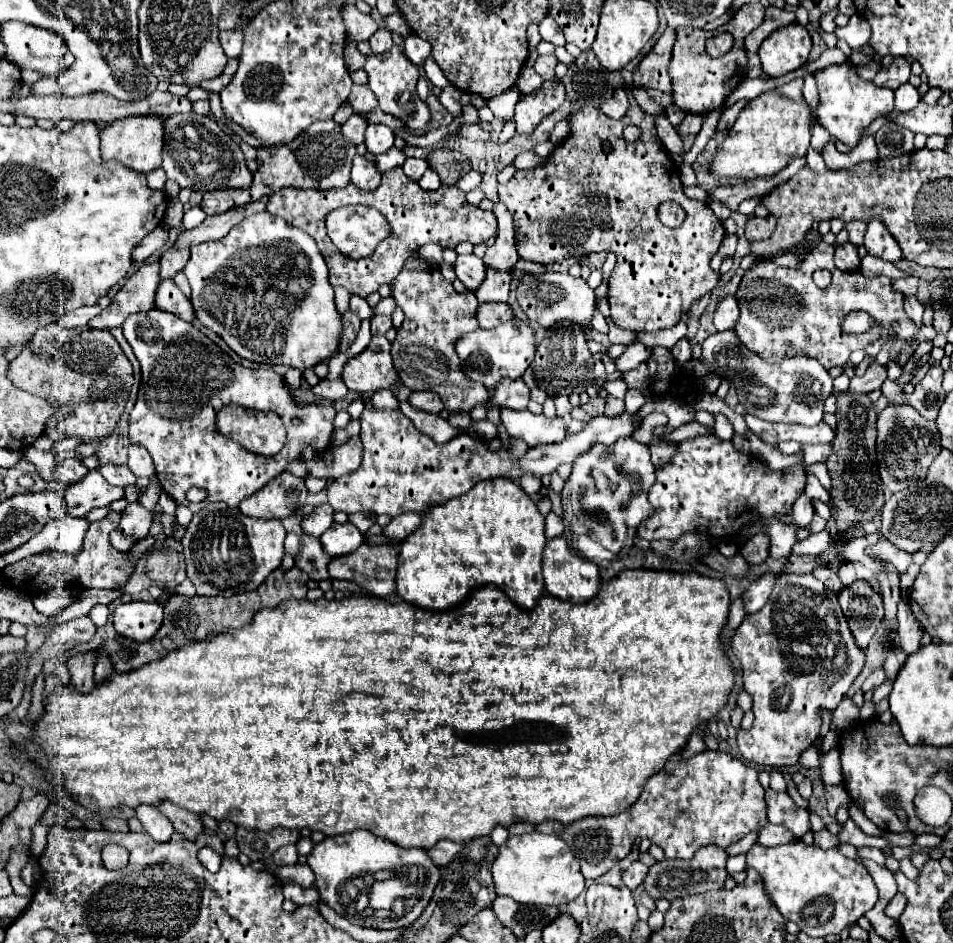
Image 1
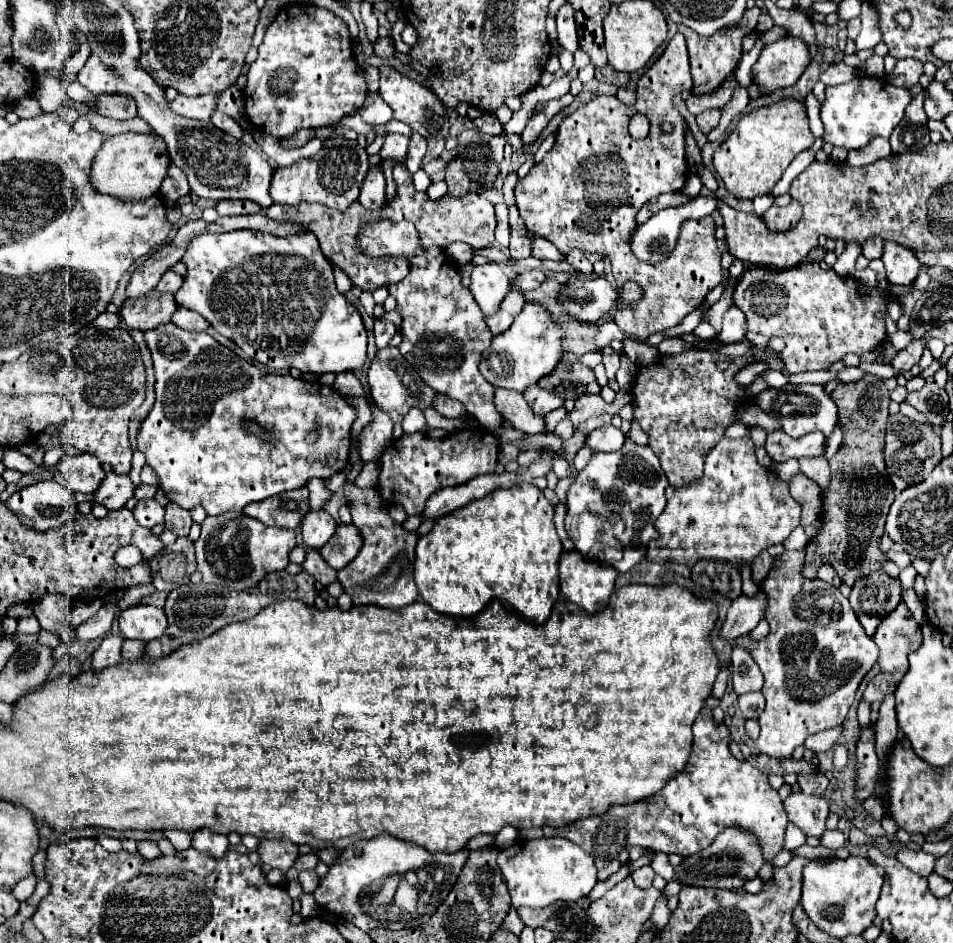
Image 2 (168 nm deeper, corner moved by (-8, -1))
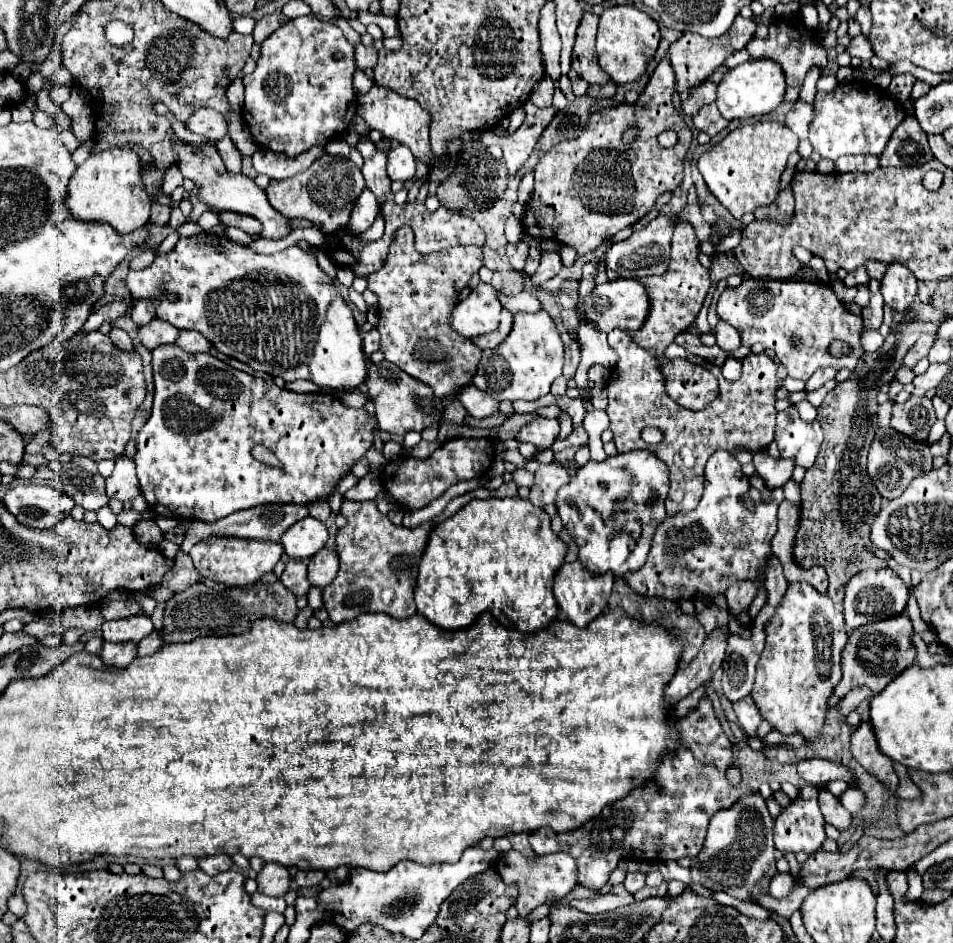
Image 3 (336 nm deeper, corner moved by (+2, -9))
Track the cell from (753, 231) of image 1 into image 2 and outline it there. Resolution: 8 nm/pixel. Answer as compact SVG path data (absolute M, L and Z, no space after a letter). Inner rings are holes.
M791 201L787 207L775 207L773 205L761 217L771 231L783 233L783 231L791 229L801 219L801 205L797 205L797 201Z

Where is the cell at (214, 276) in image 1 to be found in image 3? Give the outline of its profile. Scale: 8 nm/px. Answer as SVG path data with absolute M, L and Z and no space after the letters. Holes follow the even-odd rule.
M199 233L195 237L179 237L177 245L169 253L159 255L147 269L131 269L125 285L133 299L153 301L159 319L177 329L199 331L215 349L255 371L277 375L285 381L309 379L329 389L353 389L367 379L367 359L351 309L339 295L333 279L319 267L317 259L307 257L297 245L275 255L259 255L249 247L231 243L225 235L213 237ZM169 293L175 297L173 301L167 299Z

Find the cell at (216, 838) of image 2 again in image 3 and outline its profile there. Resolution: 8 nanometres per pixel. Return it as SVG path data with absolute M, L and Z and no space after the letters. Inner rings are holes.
M207 857L207 861L199 861L199 867L207 875L217 875L217 873L229 871L233 867L233 859L231 857Z

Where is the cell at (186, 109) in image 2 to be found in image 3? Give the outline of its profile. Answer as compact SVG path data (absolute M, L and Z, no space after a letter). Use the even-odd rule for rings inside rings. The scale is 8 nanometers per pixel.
M215 109L195 111L191 115L191 121L187 123L187 127L189 127L189 131L207 137L213 143L217 143L219 139L223 139L227 135L227 119L225 119L225 115L221 115Z

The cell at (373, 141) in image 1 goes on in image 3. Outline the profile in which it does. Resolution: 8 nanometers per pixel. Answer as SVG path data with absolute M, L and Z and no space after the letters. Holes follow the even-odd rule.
M395 145L387 153L387 173L391 181L409 181L415 177L415 157L405 145Z

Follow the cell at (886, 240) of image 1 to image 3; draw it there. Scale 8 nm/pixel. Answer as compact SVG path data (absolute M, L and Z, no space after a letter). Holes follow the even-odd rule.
M889 265L881 281L881 293L891 309L905 311L917 299L917 279L905 265Z

